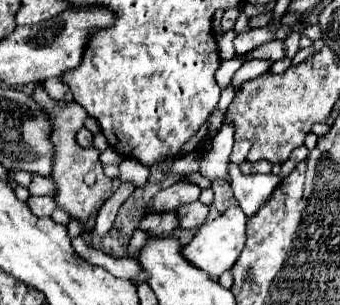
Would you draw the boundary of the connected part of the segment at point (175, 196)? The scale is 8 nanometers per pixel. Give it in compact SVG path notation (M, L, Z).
M179 180L173 186L159 190L151 198L149 206L145 208L145 214L149 214L149 210L175 210L181 204L199 200L199 194L201 194L201 188L197 184L187 184L187 182Z

